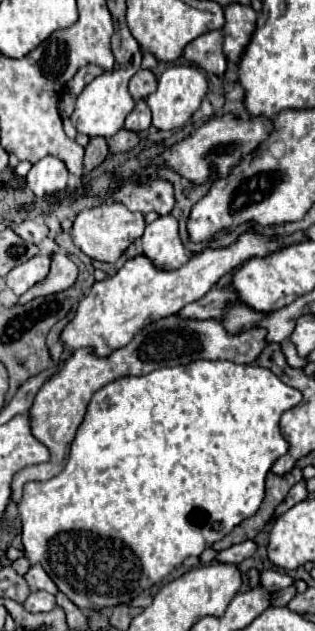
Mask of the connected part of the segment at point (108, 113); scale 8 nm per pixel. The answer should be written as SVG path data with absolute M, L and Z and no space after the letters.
M138 52L138 59L128 69L104 71L100 77L96 77L92 83L88 83L84 87L84 91L78 95L76 109L72 113L72 123L78 133L84 133L88 137L96 137L96 135L112 137L114 133L118 133L124 127L124 119L134 107L134 99L128 93L128 81L134 73L141 69L141 60L142 53Z

